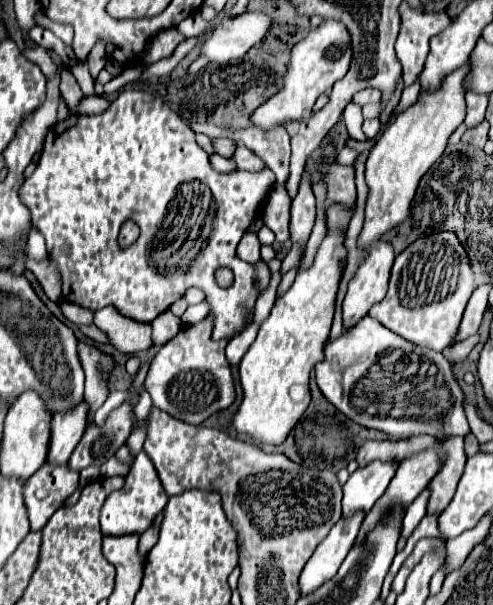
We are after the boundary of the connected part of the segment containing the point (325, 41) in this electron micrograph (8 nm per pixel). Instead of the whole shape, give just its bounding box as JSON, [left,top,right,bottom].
[251,21,351,129]

